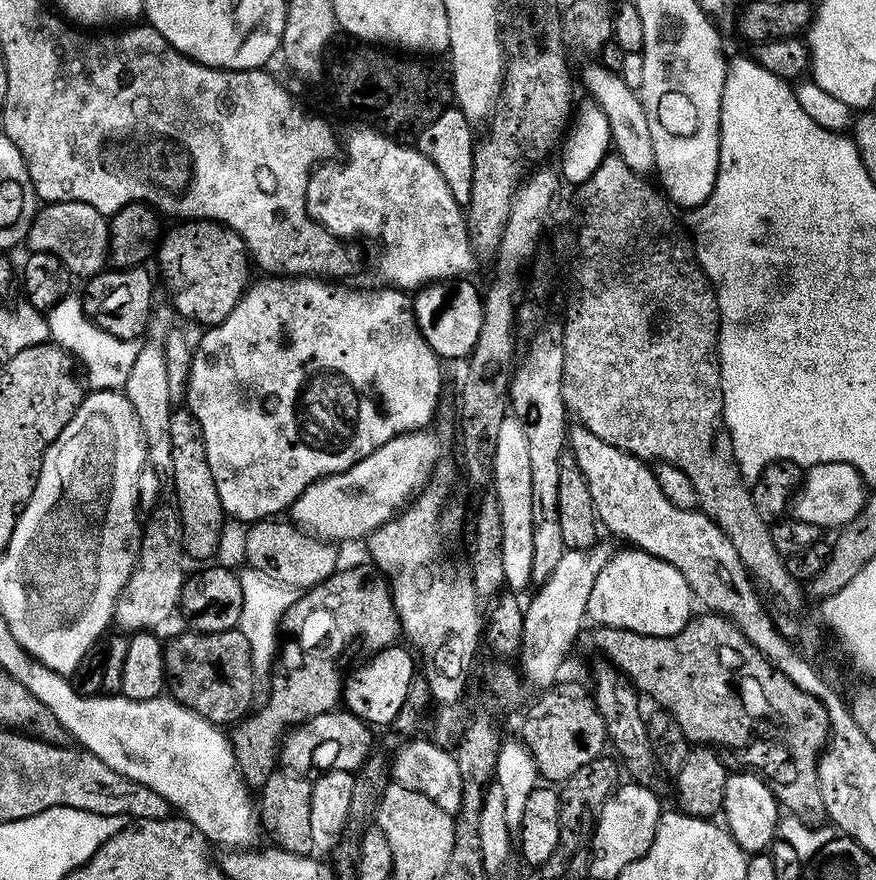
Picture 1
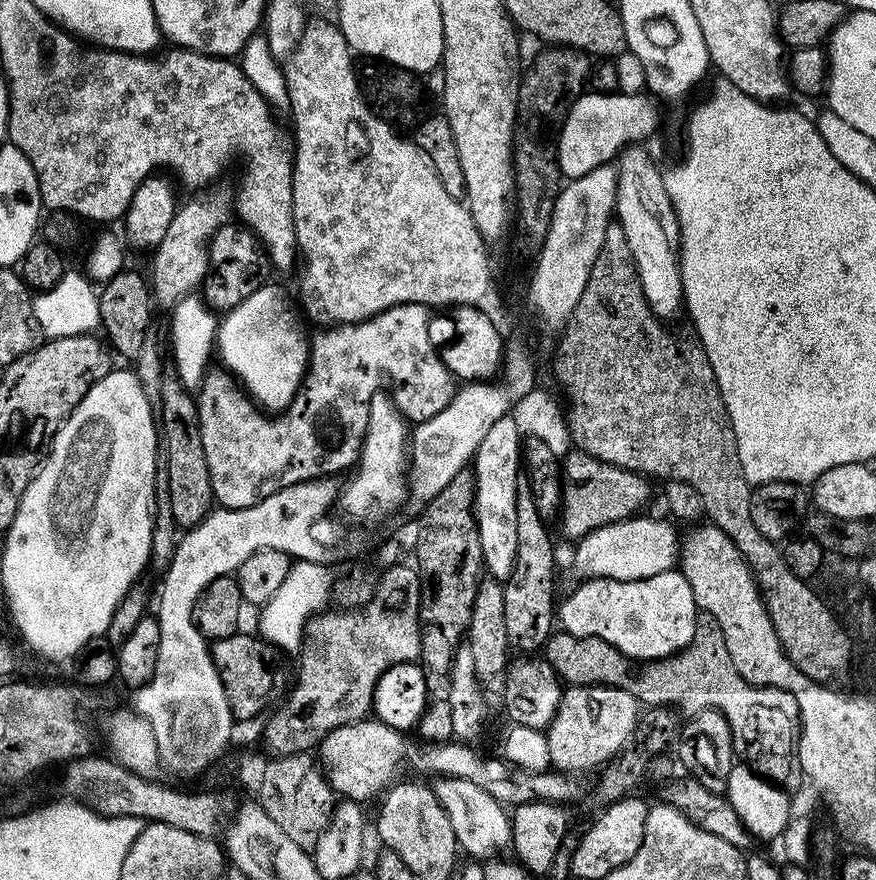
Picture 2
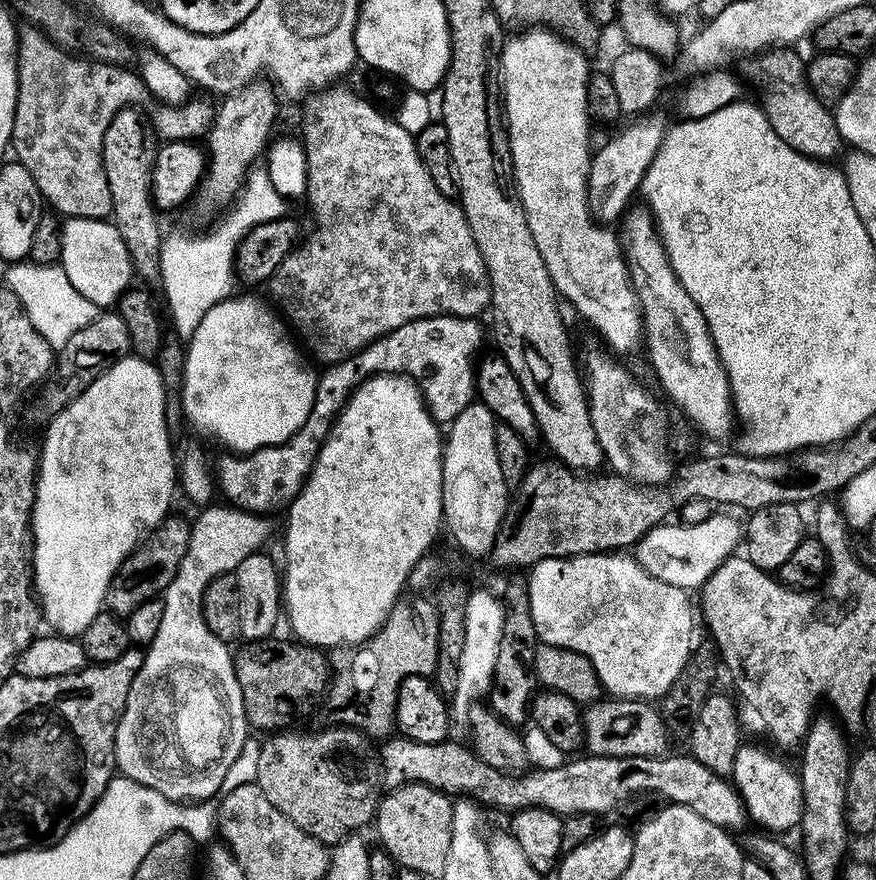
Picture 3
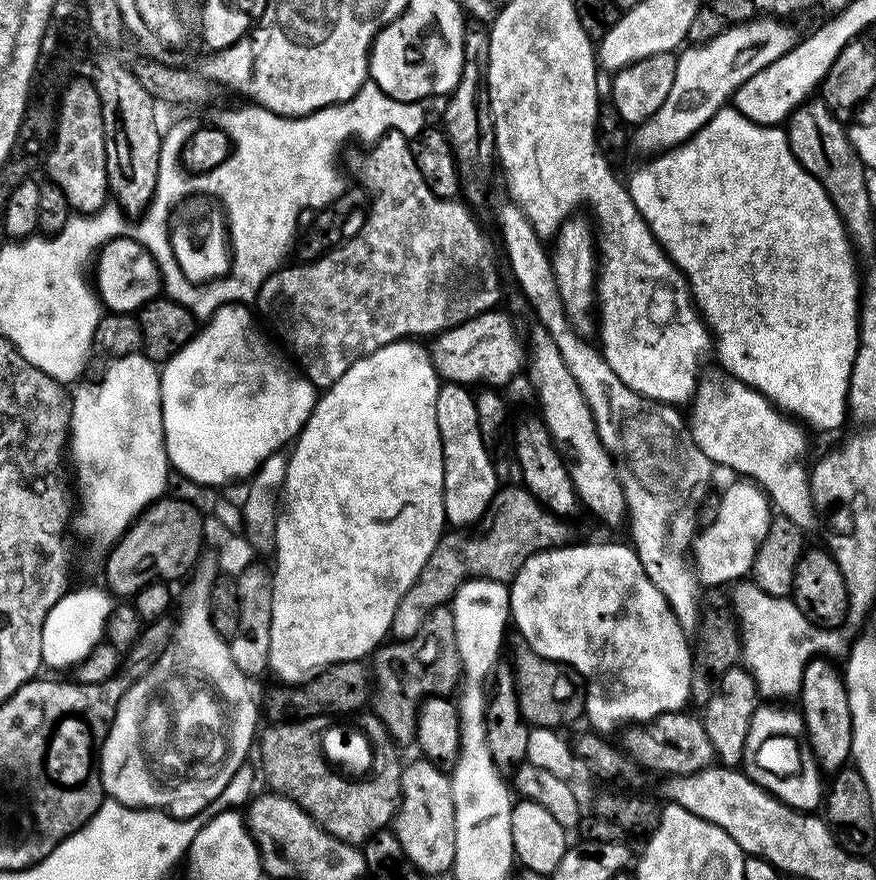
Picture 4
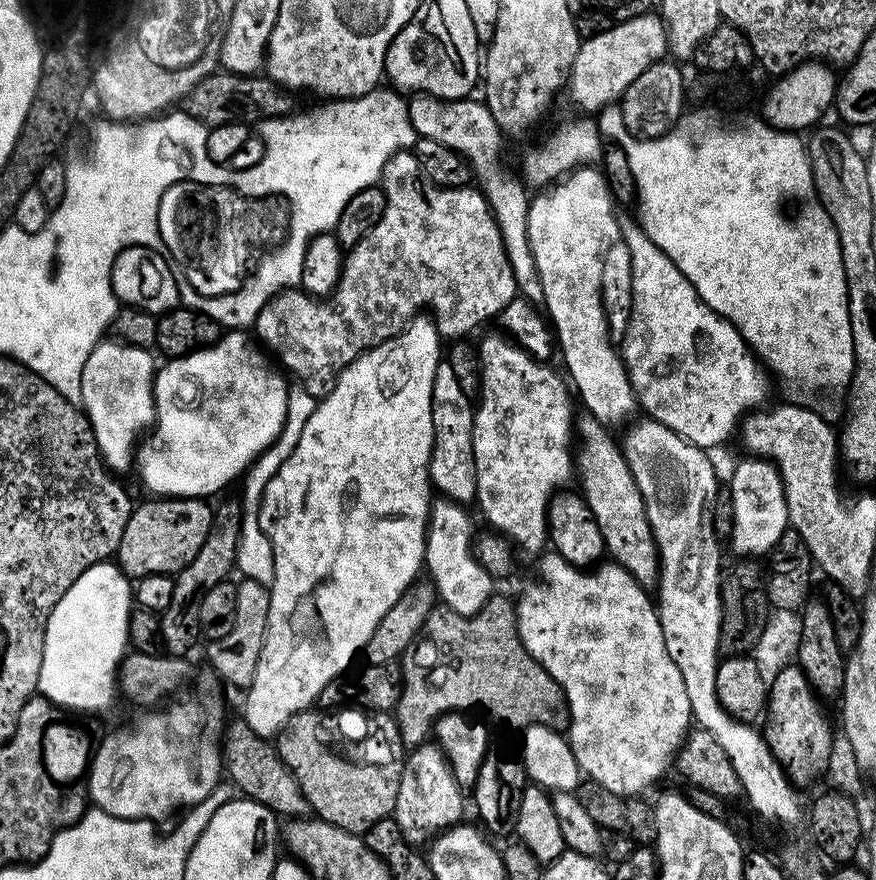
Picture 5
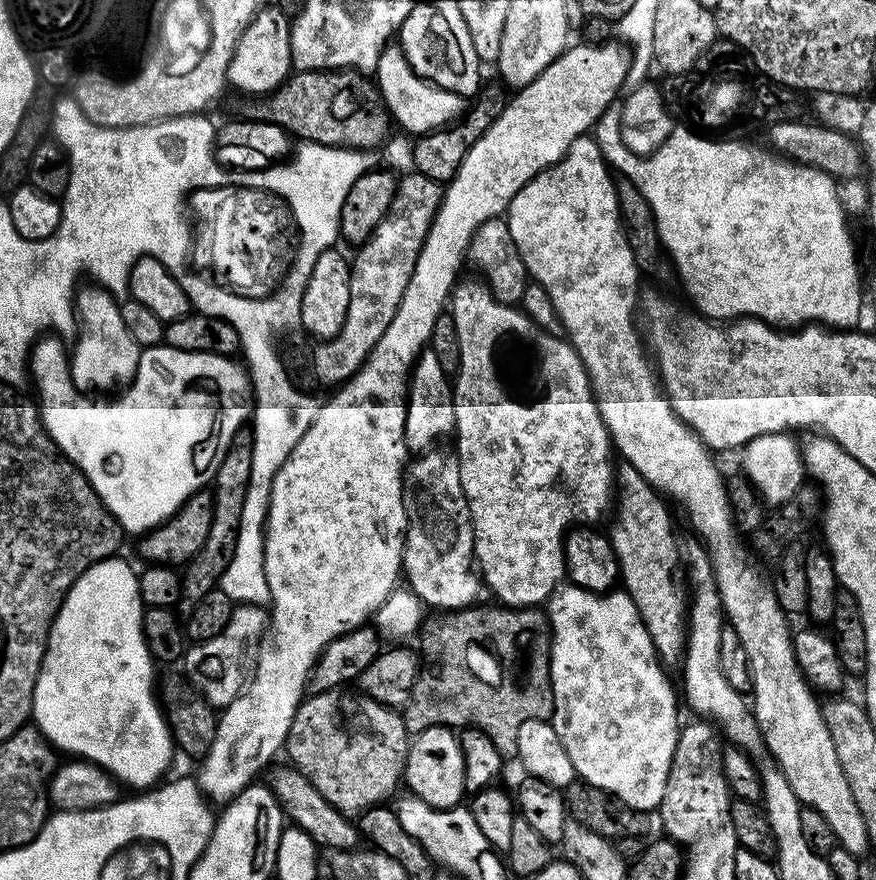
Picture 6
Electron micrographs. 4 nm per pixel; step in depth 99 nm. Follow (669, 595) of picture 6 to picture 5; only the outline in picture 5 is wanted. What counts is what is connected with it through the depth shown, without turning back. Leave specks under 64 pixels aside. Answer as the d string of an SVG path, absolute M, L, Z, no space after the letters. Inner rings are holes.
M580 414L574 420L574 436L578 441L578 451L574 460L578 465L579 487L582 489L584 501L590 506L590 514L594 522L598 522L598 530L602 530L604 551L615 563L622 565L631 576L645 586L655 585L660 574L660 555L656 553L656 539L646 516L646 506L642 502L642 494L638 490L638 482L634 482L634 474L630 474L630 466L624 457L624 449L611 436L609 429L598 422L598 418Z

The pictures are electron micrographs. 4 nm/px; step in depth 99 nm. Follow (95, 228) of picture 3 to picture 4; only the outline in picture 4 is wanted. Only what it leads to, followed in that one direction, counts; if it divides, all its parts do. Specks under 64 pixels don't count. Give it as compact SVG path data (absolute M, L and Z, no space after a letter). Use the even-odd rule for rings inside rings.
M125 234L106 242L94 257L94 287L108 312L139 313L141 306L162 292L162 273L155 255L139 239Z

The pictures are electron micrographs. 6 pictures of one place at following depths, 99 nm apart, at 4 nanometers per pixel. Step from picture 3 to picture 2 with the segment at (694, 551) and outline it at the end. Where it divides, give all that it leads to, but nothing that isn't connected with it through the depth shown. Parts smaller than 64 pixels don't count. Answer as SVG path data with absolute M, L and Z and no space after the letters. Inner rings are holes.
M635 516L604 525L577 541L574 570L581 579L646 580L673 571L679 563L680 536L671 521Z

